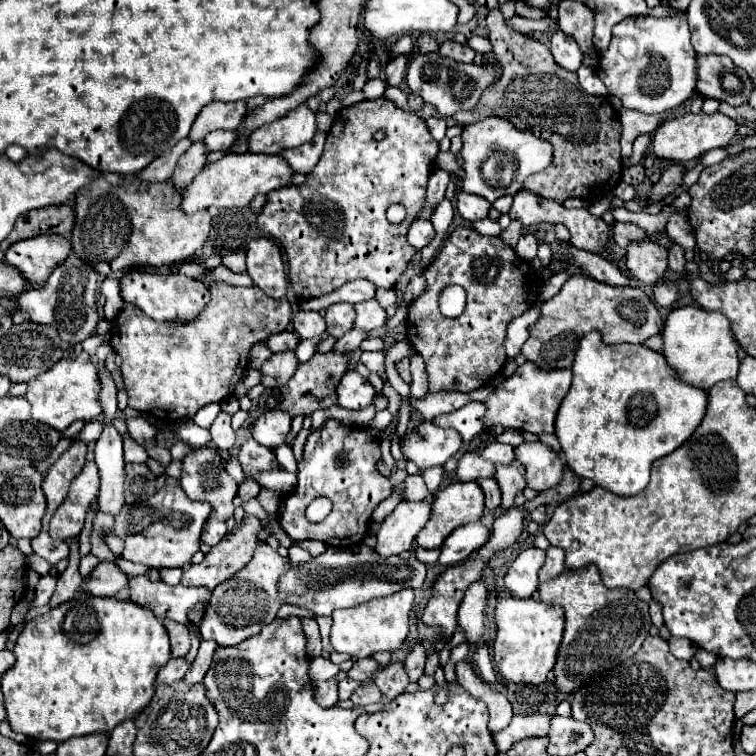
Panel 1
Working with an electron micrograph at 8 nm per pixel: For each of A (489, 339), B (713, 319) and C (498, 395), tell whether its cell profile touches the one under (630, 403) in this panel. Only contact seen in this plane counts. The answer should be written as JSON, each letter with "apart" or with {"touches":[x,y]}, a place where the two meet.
{"A":"apart","B":{"touches":[678,378]},"C":{"touches":[562,400]}}

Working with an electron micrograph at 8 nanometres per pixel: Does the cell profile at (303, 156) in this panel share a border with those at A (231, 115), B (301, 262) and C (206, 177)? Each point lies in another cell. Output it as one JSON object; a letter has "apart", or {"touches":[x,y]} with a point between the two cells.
{"A":"apart","B":{"touches":[320,156]},"C":{"touches":[287,162]}}

